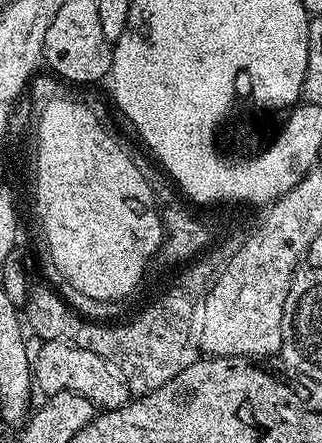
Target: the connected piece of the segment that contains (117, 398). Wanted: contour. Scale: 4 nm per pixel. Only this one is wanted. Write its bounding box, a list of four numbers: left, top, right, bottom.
[33,341,132,409]

